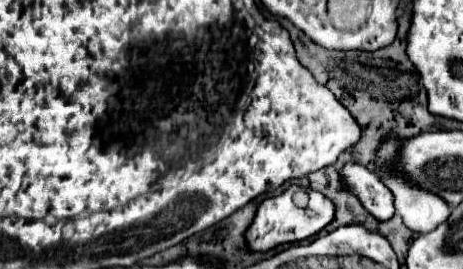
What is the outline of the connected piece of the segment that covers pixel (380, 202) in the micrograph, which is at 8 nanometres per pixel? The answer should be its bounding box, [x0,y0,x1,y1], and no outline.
[341,162,395,220]

